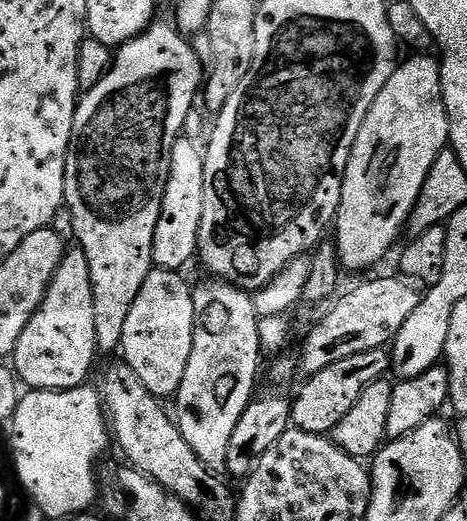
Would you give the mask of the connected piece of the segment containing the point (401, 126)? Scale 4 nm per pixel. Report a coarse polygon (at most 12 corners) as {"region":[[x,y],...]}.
{"region":[[410,58],[349,154],[333,242],[386,258],[451,139],[440,61]]}

